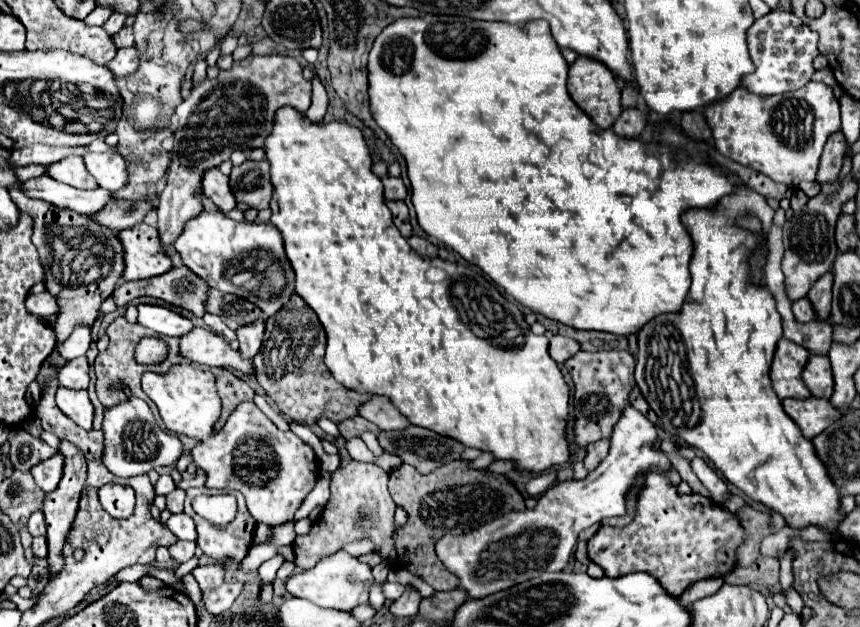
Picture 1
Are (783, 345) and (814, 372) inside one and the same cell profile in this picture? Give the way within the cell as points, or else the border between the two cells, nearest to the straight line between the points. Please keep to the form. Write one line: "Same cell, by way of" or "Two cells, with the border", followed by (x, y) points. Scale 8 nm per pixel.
Two cells, with the border (811, 355), (802, 372), (802, 378), (811, 395)

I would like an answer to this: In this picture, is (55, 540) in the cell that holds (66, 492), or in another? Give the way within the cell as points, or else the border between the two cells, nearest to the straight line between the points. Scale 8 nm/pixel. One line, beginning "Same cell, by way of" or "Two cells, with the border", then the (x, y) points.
Same cell, by way of (56, 516)

